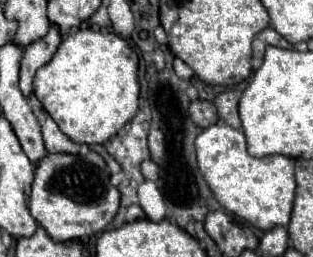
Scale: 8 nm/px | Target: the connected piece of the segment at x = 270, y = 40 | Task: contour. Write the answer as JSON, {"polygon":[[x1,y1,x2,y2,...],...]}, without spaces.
{"polygon":[[267,27,267,29,263,29,263,31,253,39,253,57,255,57,255,59,263,59,265,49,267,49,269,45,283,47,283,49,291,49,291,47,293,47,293,45,291,45,287,39,283,39,275,29]]}

